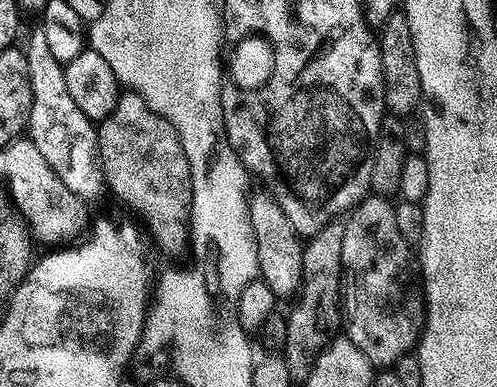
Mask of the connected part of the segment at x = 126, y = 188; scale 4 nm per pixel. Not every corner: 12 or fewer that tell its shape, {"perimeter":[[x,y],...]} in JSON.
{"perimeter":[[122,92],[97,125],[108,192],[186,252],[193,188],[175,127]]}

